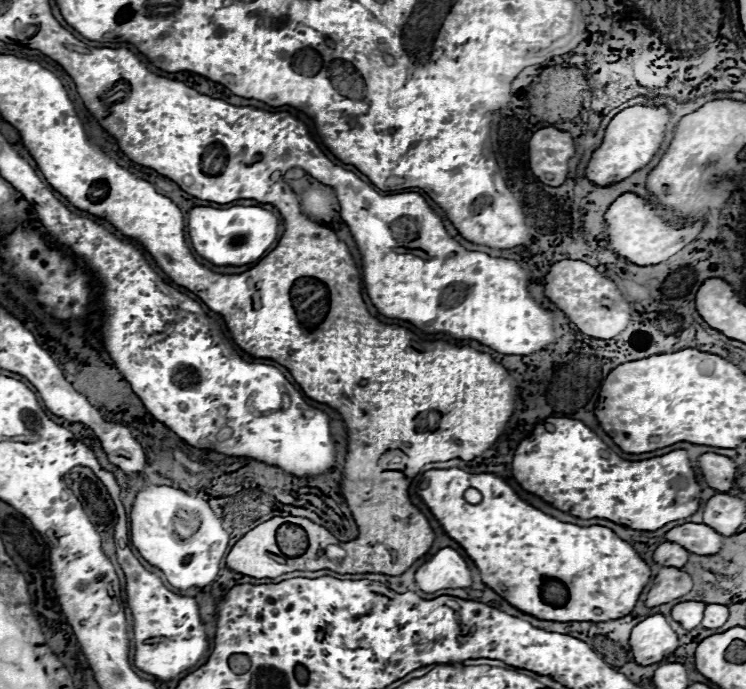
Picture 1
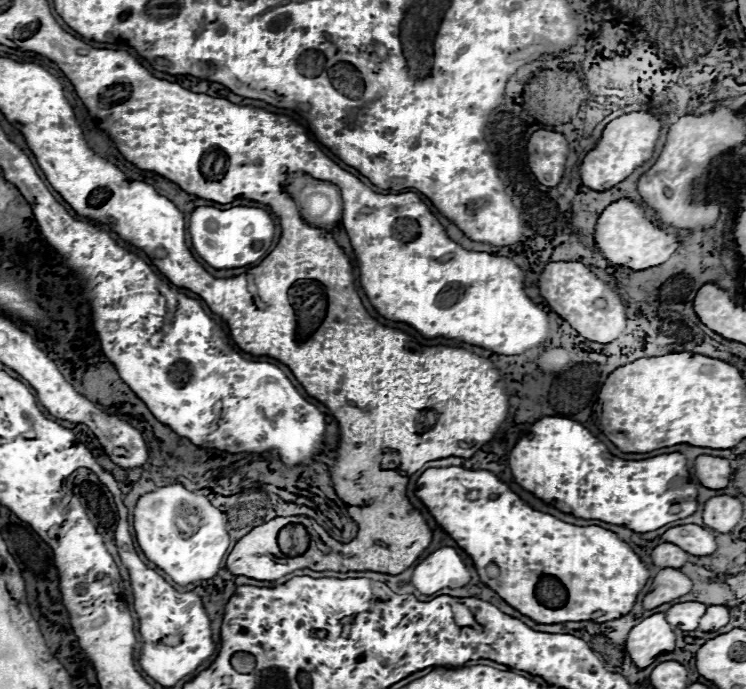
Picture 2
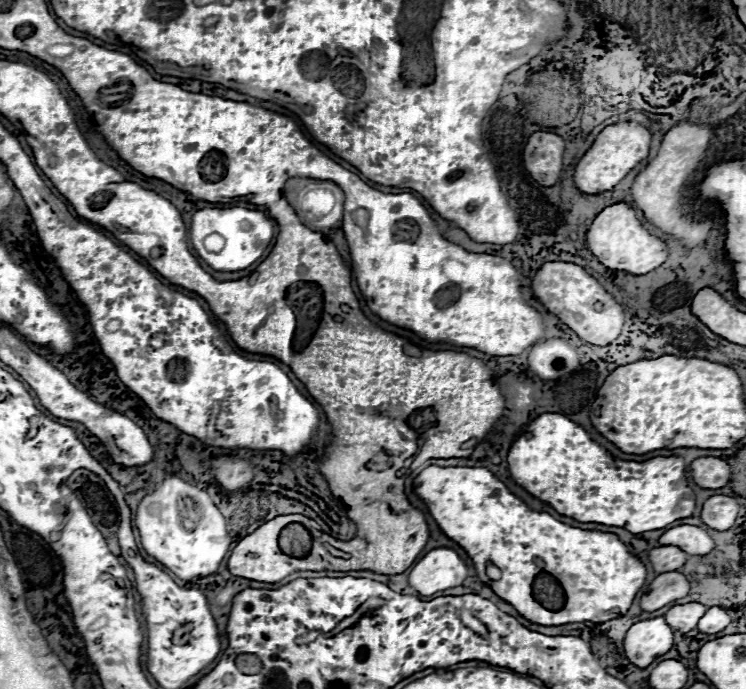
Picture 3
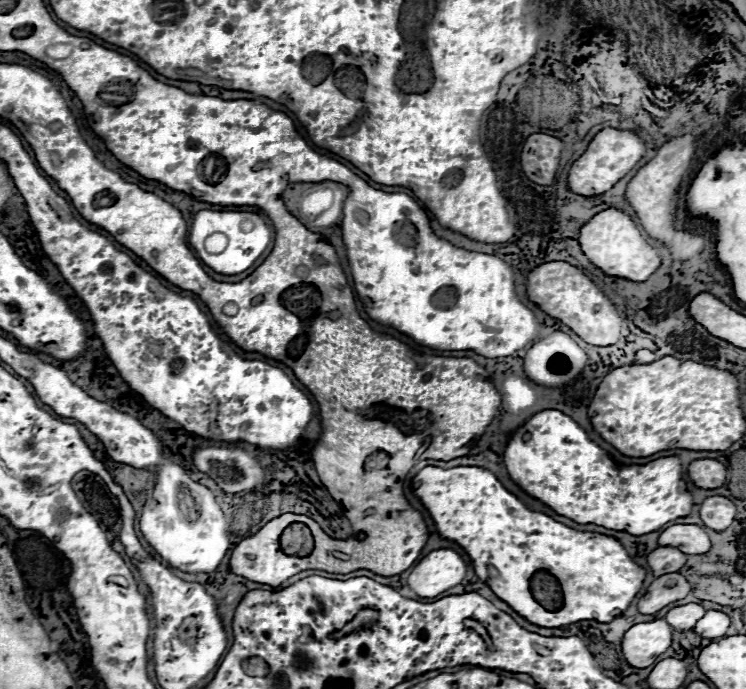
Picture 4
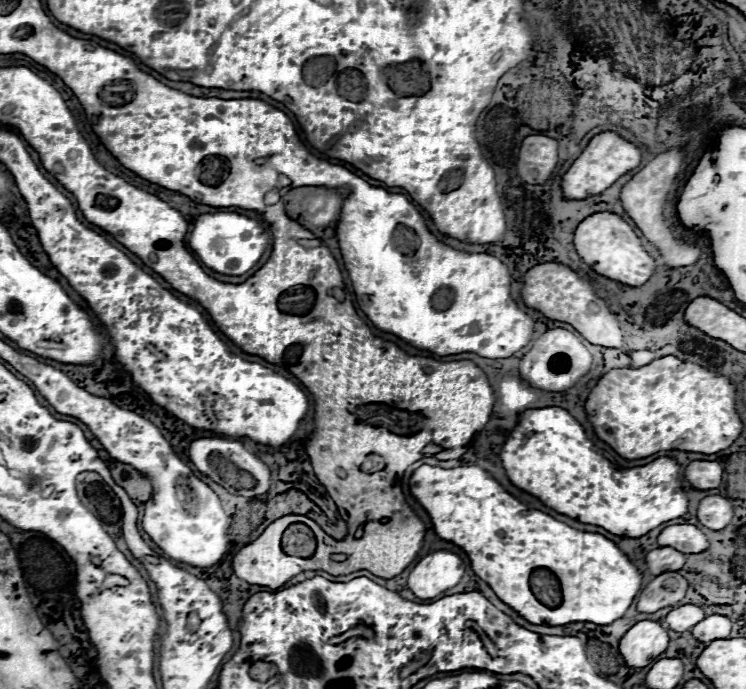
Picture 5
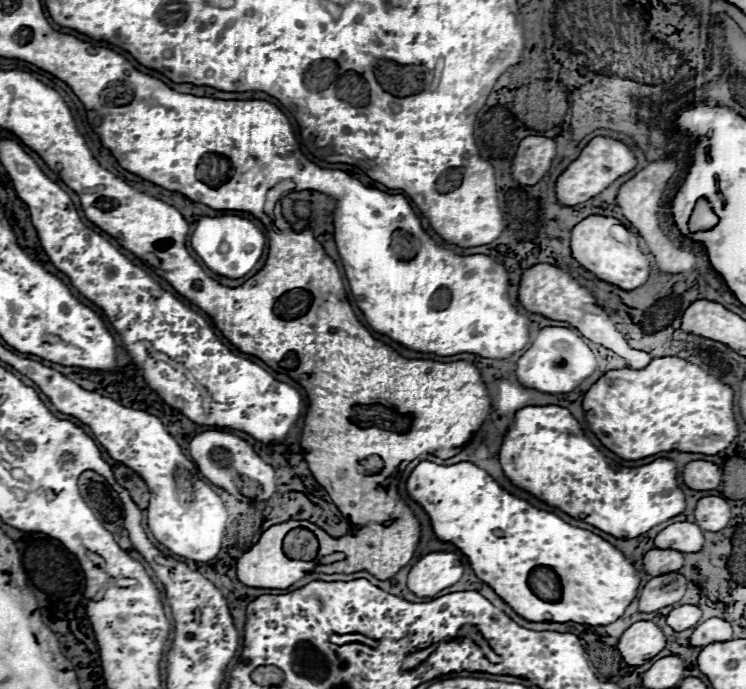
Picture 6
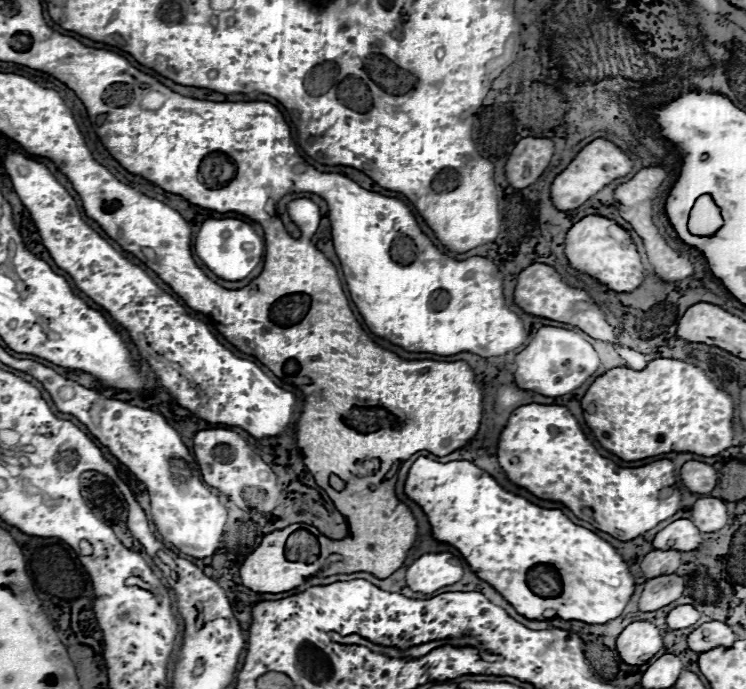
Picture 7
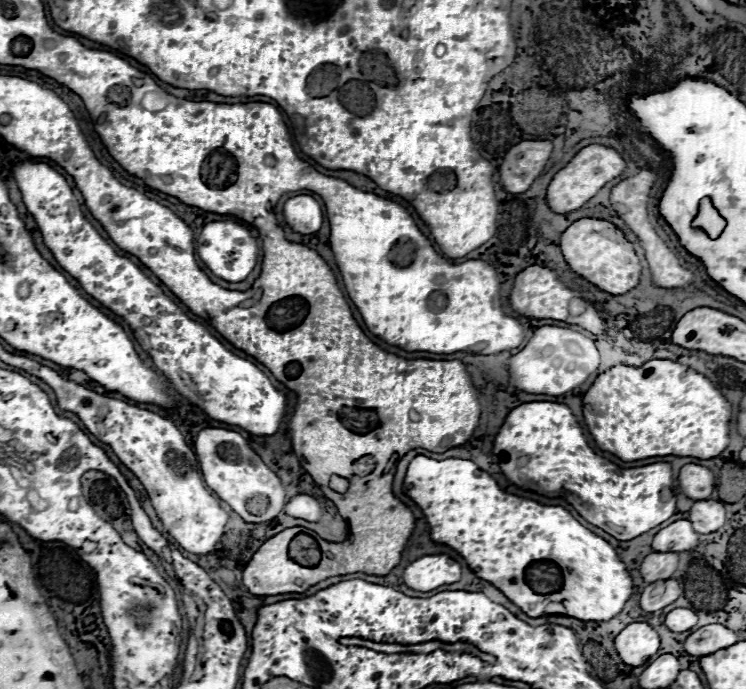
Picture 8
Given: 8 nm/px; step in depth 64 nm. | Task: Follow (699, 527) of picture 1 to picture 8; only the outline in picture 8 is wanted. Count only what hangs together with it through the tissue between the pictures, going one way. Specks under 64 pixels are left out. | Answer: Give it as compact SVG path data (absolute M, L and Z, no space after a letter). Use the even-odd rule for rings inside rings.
M678 520L666 526L652 540L654 552L686 552L696 548L696 544L698 534L692 530L692 524L688 520Z

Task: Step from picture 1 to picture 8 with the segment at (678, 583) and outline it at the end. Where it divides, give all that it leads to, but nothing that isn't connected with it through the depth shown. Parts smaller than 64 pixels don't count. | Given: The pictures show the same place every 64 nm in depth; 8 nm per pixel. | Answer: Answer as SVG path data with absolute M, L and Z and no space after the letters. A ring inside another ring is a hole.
M670 578L670 580L658 580L654 584L648 584L642 592L640 598L640 606L644 612L658 612L662 608L666 608L668 604L676 602L682 594L680 582Z

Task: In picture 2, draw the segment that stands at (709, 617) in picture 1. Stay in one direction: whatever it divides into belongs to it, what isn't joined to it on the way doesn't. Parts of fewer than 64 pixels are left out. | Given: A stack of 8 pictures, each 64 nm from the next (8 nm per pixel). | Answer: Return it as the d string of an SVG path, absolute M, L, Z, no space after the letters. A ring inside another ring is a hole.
M708 606L706 614L700 620L698 630L702 630L702 632L714 632L714 630L726 626L728 620L730 620L730 616L728 616L728 608L726 606Z

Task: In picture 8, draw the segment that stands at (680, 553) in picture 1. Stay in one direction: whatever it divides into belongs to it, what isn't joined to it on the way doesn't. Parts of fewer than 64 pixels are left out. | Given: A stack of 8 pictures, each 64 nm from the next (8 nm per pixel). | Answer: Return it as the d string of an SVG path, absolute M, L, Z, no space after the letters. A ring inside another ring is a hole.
M652 552L644 558L644 562L640 566L640 574L646 584L652 584L656 580L672 578L676 566L678 566L676 552Z

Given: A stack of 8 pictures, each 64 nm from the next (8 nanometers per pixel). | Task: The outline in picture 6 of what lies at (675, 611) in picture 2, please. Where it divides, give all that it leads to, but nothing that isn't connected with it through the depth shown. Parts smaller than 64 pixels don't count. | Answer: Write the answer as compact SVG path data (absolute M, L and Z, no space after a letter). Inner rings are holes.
M684 604L684 606L678 606L674 608L668 616L666 616L666 622L672 630L686 630L686 628L692 628L698 624L698 620L702 618L702 610L698 606L692 606L692 604Z

